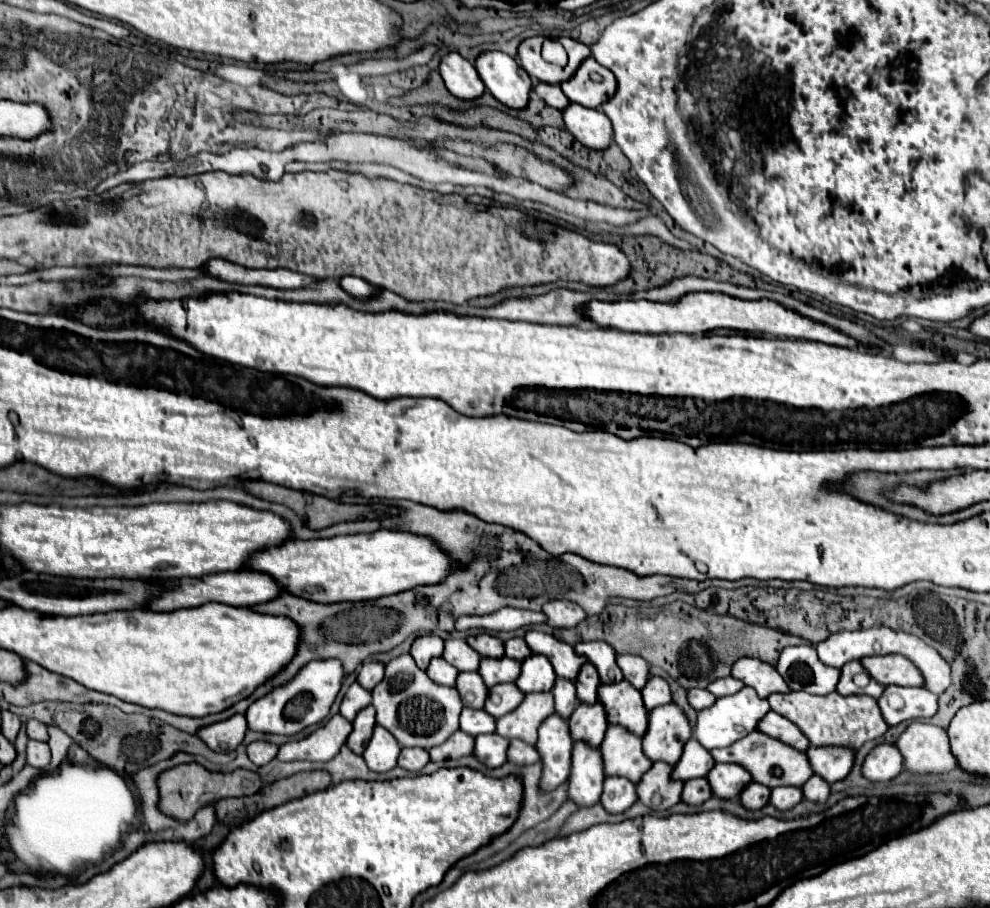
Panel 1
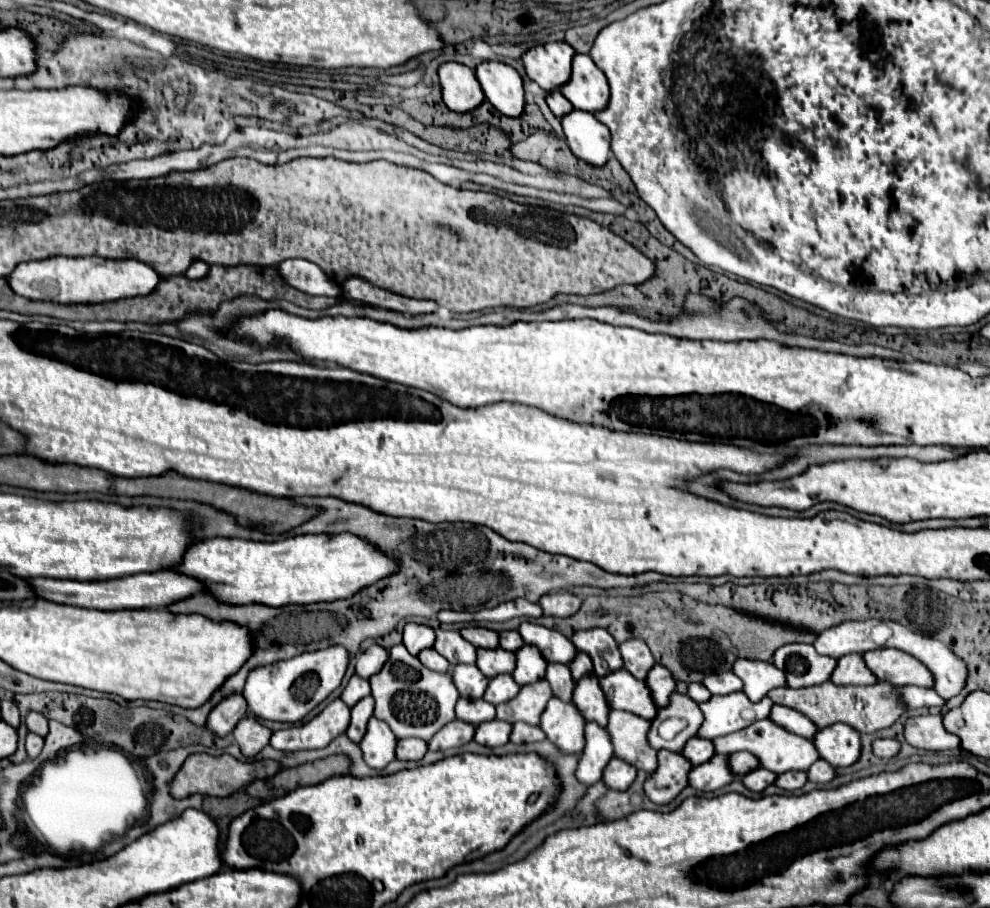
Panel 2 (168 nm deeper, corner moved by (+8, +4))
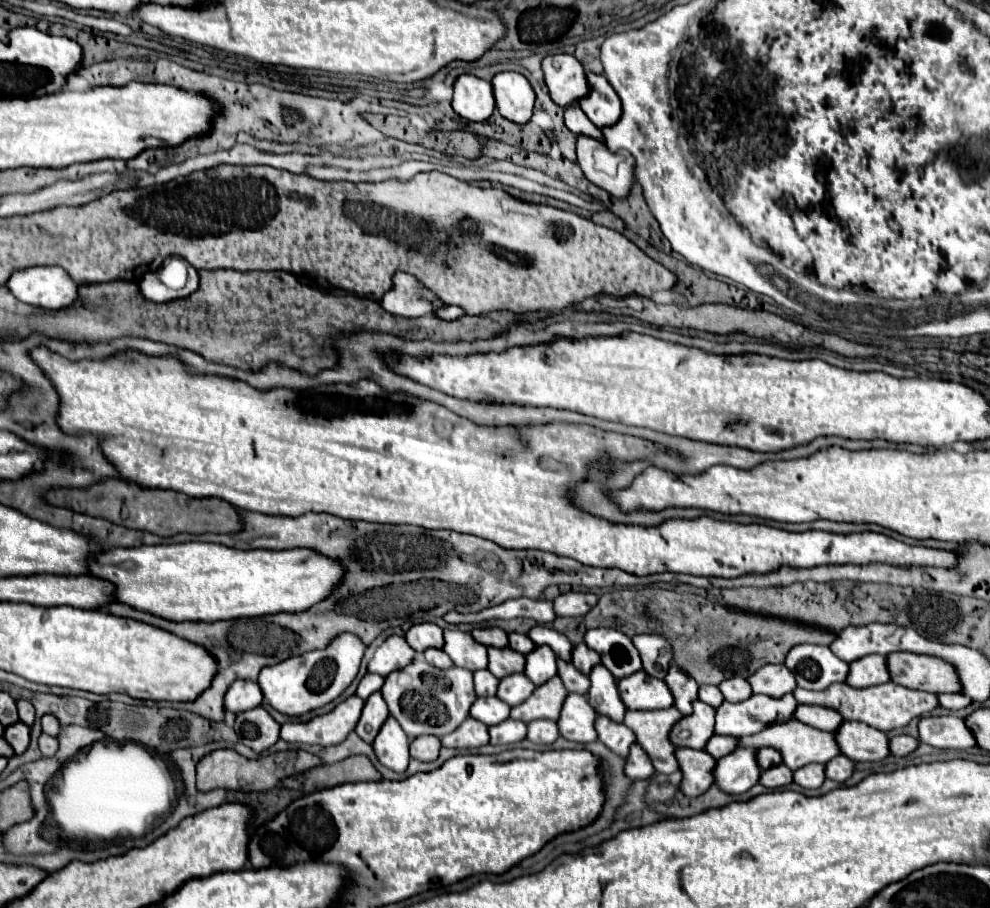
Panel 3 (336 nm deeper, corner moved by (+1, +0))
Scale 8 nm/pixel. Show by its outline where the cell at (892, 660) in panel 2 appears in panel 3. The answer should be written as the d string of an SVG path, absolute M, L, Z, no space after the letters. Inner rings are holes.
M891 653L887 657L891 679L909 689L931 693L961 693L959 675L951 663L915 653Z

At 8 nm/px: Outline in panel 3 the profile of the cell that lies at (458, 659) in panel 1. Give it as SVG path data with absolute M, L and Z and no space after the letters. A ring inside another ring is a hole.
M445 629L445 647L443 651L453 659L457 667L477 671L487 669L487 647L477 643L471 633L459 629Z

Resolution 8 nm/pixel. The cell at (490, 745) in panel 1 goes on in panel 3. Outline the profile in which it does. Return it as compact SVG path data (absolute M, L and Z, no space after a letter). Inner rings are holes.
M507 719L499 725L489 727L489 735L491 735L491 745L509 745L509 743L517 743L525 739L527 727L523 721Z

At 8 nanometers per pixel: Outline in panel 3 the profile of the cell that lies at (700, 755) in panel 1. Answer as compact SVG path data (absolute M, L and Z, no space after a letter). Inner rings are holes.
M713 735L705 747L705 751L713 757L713 759L721 759L725 755L729 755L731 751L735 751L739 739L737 737L729 737L729 735Z

